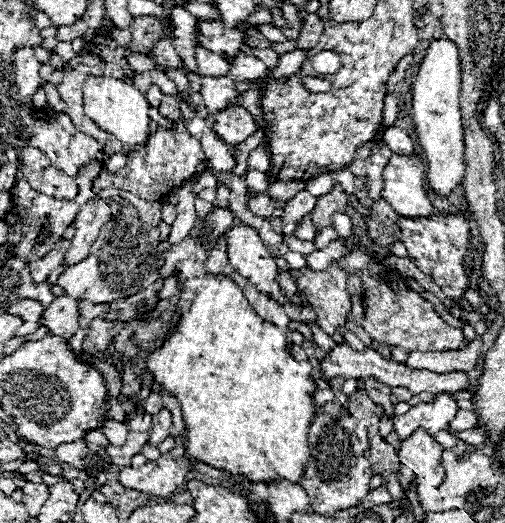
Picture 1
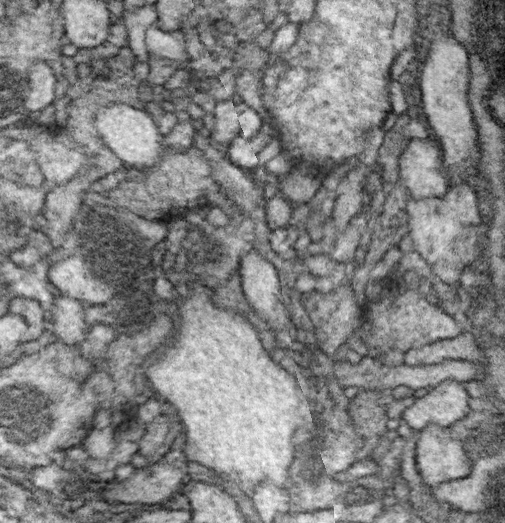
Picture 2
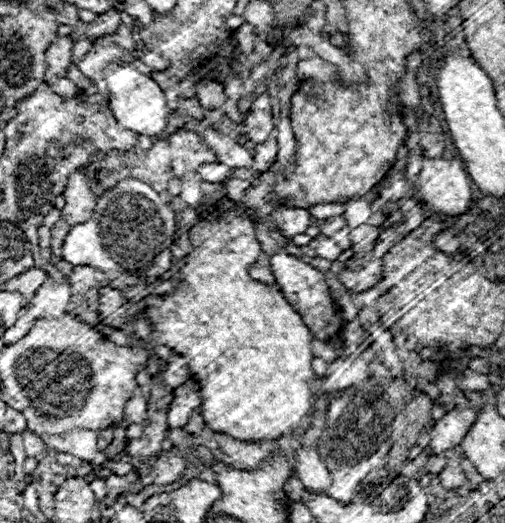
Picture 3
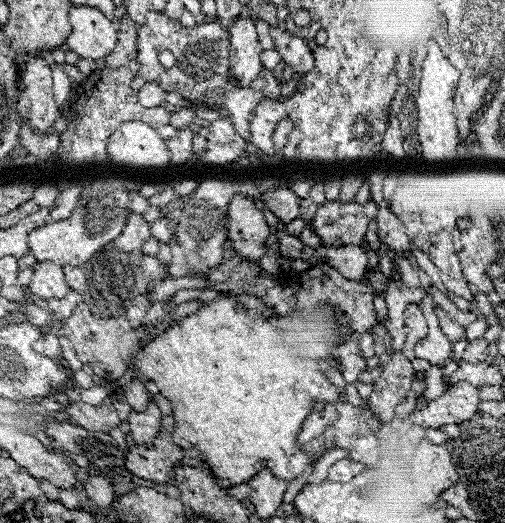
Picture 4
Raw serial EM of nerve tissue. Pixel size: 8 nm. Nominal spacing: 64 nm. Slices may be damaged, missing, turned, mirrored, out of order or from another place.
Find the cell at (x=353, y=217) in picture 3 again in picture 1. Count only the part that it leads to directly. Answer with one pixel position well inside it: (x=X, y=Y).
(x=322, y=185)

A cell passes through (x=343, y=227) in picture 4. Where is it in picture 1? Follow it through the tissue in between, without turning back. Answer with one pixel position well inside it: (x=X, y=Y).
(x=324, y=239)

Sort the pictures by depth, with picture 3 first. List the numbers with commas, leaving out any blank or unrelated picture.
3, 1, 2, 4

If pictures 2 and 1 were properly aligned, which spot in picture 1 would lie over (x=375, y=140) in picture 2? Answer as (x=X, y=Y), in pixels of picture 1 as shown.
(x=362, y=150)

